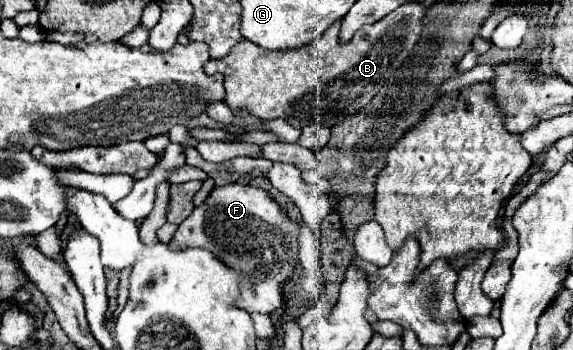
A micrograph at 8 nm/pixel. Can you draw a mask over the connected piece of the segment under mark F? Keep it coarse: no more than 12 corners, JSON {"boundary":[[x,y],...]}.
{"boundary":[[250,184],[214,188],[170,248],[204,248],[272,314],[298,264],[296,222]]}

